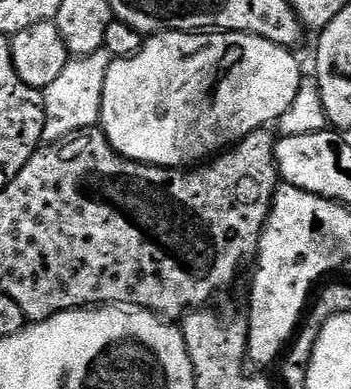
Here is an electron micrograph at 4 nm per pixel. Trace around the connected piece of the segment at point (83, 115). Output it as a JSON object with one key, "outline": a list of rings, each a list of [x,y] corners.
{"outline":[[[104,46],[91,55],[68,61],[62,77],[43,90],[43,105],[47,112],[43,138],[46,143],[64,141],[71,135],[94,127],[102,117],[104,84],[113,63],[110,51]]]}

